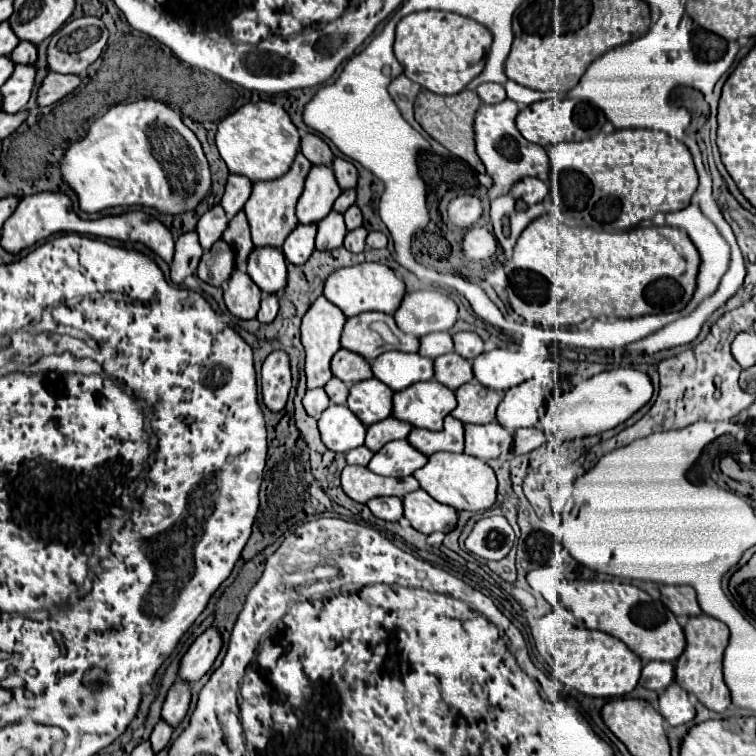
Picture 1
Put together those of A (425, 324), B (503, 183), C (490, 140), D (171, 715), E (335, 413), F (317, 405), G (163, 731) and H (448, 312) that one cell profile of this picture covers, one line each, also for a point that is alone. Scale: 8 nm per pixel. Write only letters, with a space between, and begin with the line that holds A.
A H
B C
D
E
F
G

